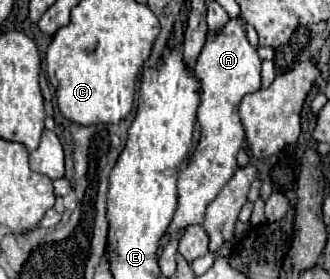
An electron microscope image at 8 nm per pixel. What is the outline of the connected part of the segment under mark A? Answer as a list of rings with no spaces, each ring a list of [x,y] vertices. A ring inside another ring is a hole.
[[[242,16],[230,18],[216,32],[208,30],[204,48],[194,66],[194,76],[200,82],[200,88],[198,88],[200,142],[190,162],[178,176],[178,208],[168,228],[168,234],[162,238],[160,250],[168,242],[170,232],[174,232],[176,228],[188,228],[192,224],[204,222],[206,206],[216,198],[216,194],[224,188],[224,184],[236,172],[236,154],[246,138],[240,116],[238,116],[238,106],[244,94],[260,90],[260,58],[258,58],[256,48],[246,38]]]

